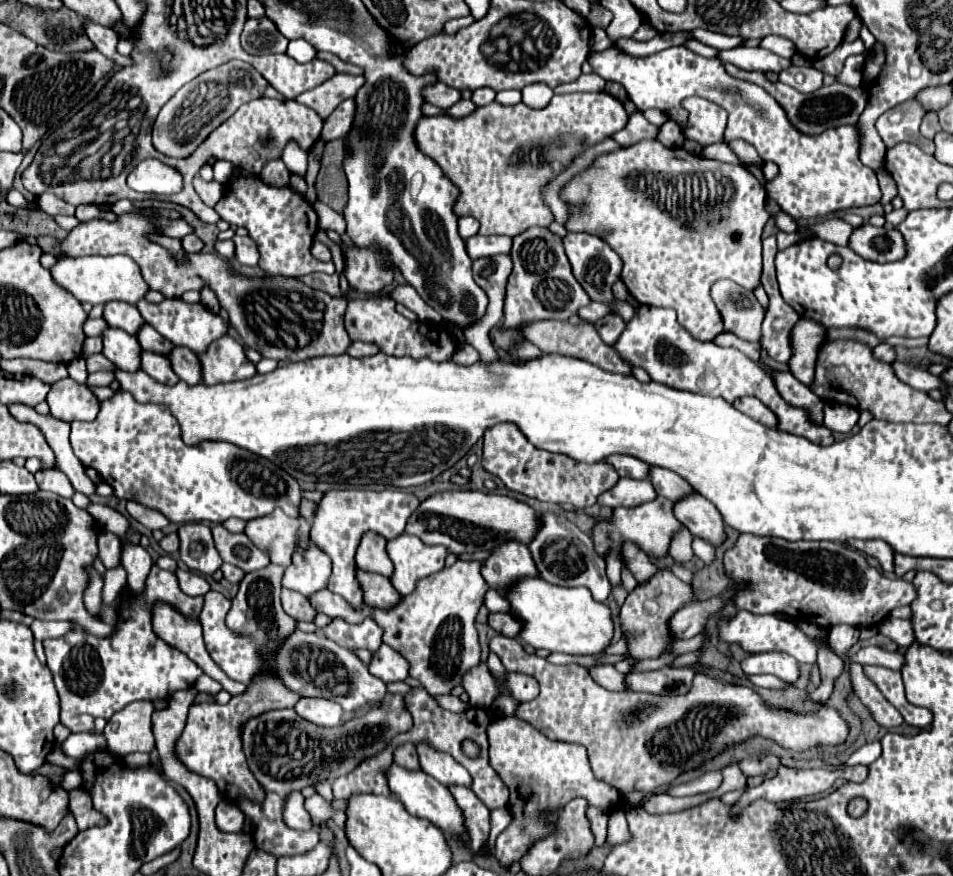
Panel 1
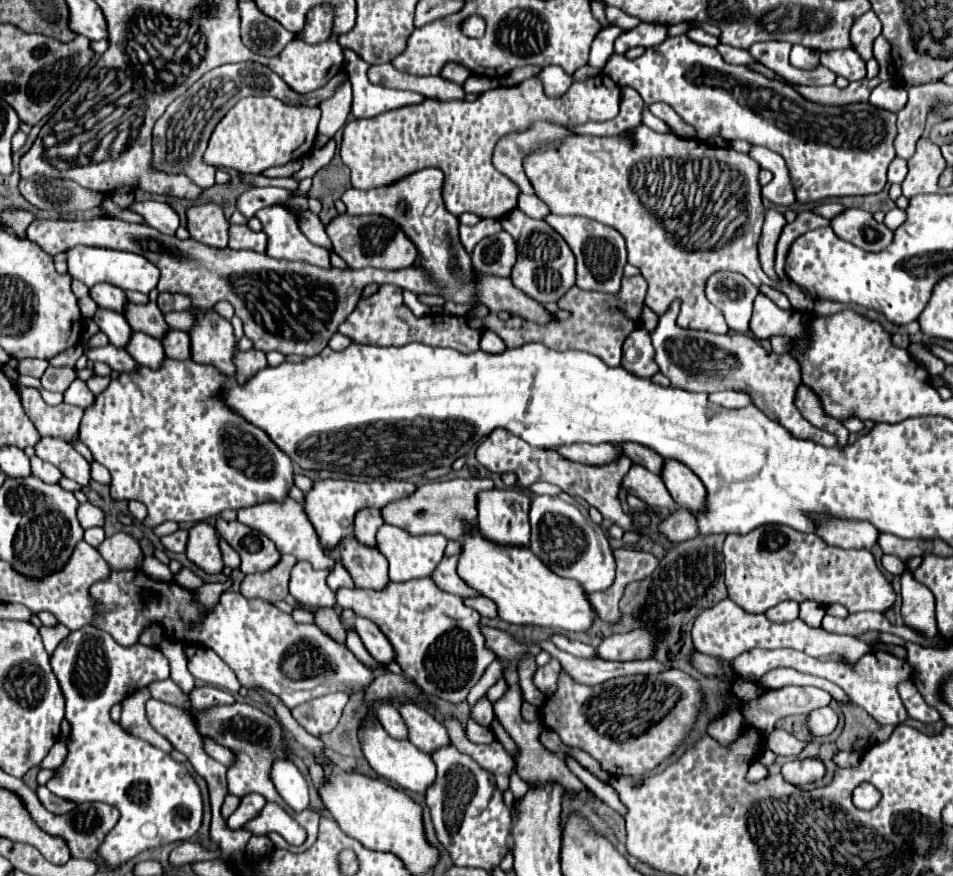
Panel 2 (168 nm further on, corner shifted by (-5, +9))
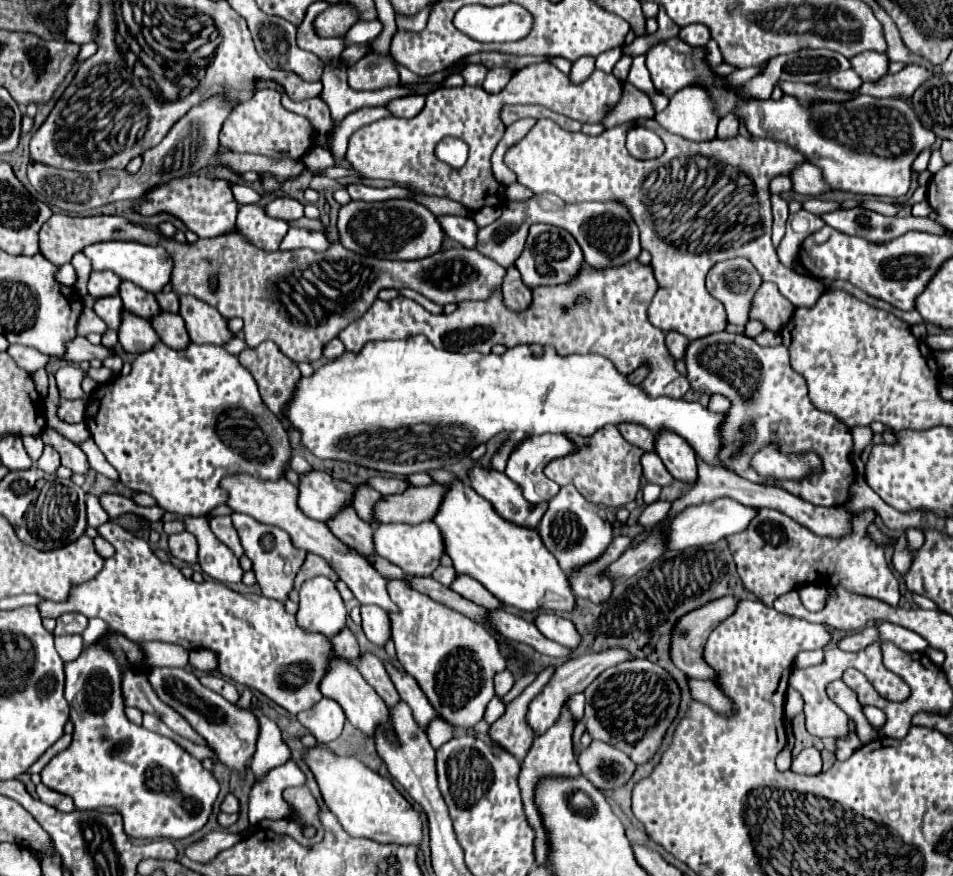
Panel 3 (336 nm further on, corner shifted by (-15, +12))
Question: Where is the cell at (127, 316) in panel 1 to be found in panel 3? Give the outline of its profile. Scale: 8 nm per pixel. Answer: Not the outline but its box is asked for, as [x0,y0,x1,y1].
[88,270,120,298]

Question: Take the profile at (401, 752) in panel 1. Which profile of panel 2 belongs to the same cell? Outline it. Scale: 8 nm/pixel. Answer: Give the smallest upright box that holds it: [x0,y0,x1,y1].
[378,705,408,739]

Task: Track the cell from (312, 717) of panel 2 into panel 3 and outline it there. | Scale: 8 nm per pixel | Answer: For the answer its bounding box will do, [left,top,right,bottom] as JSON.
[298,698,346,744]

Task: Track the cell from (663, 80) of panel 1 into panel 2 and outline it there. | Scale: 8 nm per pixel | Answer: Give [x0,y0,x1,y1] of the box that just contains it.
[604,35,896,203]

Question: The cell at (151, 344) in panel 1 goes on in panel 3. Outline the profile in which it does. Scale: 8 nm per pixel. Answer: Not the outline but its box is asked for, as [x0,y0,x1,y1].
[118,280,160,320]

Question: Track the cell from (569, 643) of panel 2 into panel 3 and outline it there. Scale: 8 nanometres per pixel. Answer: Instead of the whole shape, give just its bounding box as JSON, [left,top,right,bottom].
[534,614,580,648]

